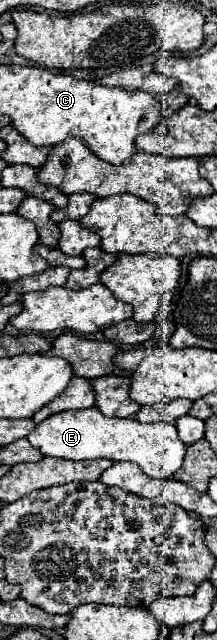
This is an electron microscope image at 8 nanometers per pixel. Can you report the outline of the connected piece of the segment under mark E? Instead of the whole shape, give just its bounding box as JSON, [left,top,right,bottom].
[28,408,186,478]

